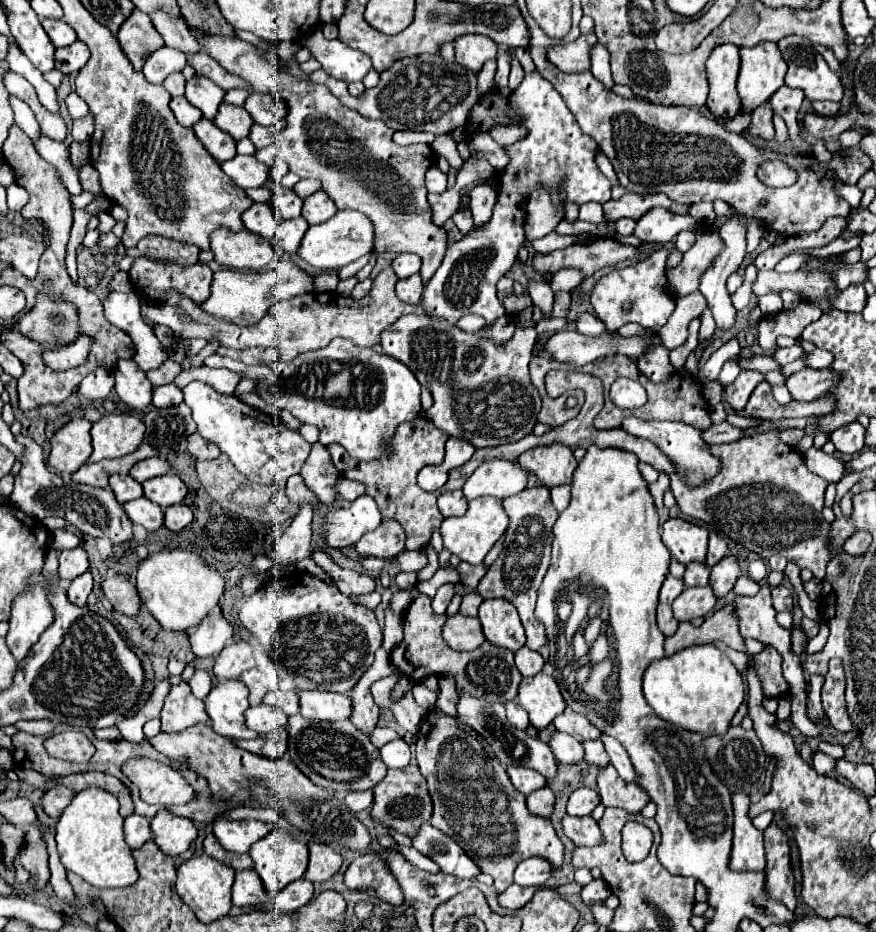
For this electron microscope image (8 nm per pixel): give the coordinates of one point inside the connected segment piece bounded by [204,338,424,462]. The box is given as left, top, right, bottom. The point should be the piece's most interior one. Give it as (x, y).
(356, 397)

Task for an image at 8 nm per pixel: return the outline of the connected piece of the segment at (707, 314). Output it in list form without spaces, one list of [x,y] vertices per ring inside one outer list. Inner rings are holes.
[[[706,308],[702,313],[701,317],[701,325],[699,329],[698,341],[707,340],[712,336],[714,331],[716,330],[716,324],[712,317],[712,313],[709,308]]]

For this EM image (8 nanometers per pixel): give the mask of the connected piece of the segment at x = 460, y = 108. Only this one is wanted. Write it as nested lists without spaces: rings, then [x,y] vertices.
[[[422,54],[394,62],[380,74],[378,86],[366,90],[360,98],[360,114],[370,120],[382,120],[392,130],[424,130],[446,134],[466,124],[468,110],[480,100],[476,92],[476,74],[462,66],[446,64],[440,54]]]

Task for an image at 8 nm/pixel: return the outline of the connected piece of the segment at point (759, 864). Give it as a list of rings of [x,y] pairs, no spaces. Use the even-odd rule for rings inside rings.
[[[736,792],[734,800],[734,840],[730,852],[730,870],[762,872],[766,868],[766,852],[762,832],[752,826],[748,818],[748,796]]]

